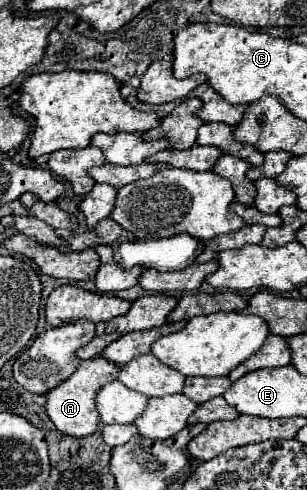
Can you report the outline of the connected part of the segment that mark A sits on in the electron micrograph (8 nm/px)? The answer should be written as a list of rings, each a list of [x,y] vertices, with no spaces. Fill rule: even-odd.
[[[94,356],[90,360],[84,360],[78,370],[64,380],[60,386],[52,388],[50,392],[46,392],[46,414],[52,420],[52,424],[62,432],[68,434],[72,438],[82,438],[88,434],[94,434],[98,430],[98,412],[94,406],[94,398],[98,388],[102,388],[106,382],[112,382],[118,378],[118,366],[114,366],[112,362],[106,362],[102,356]]]

